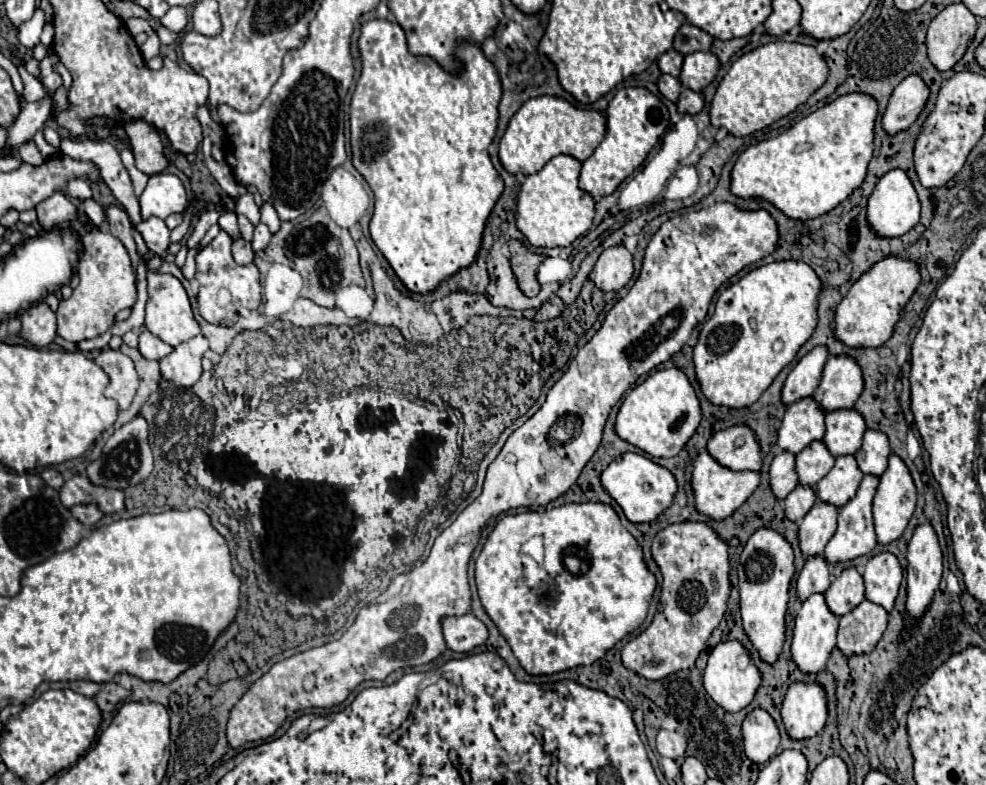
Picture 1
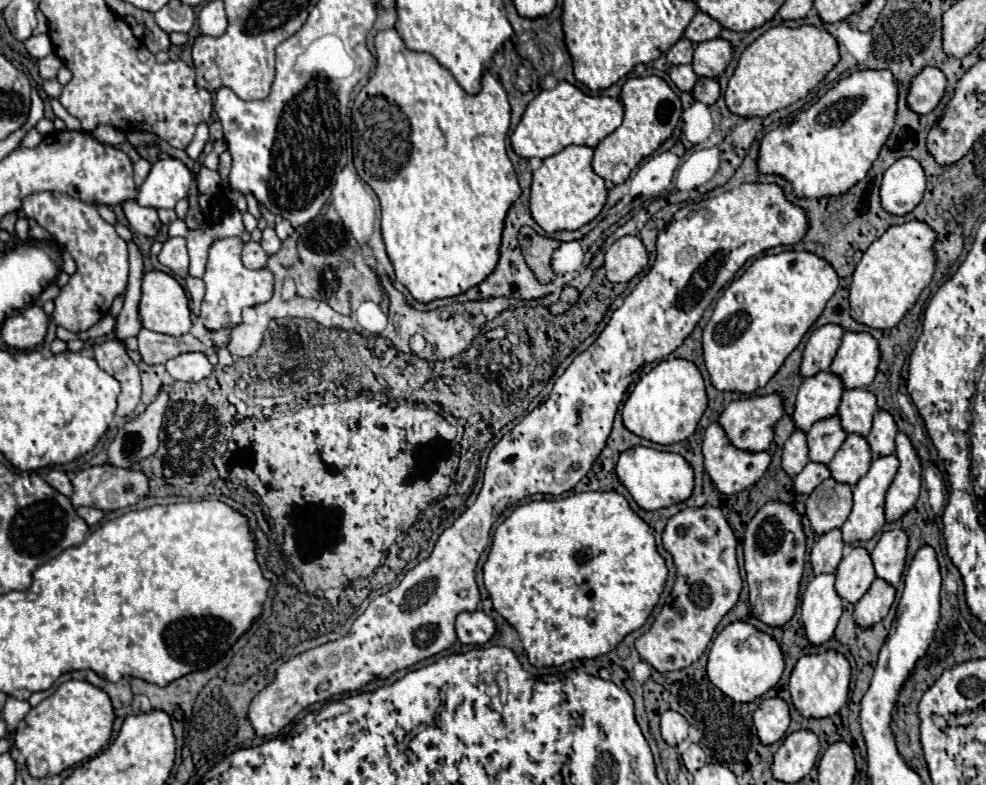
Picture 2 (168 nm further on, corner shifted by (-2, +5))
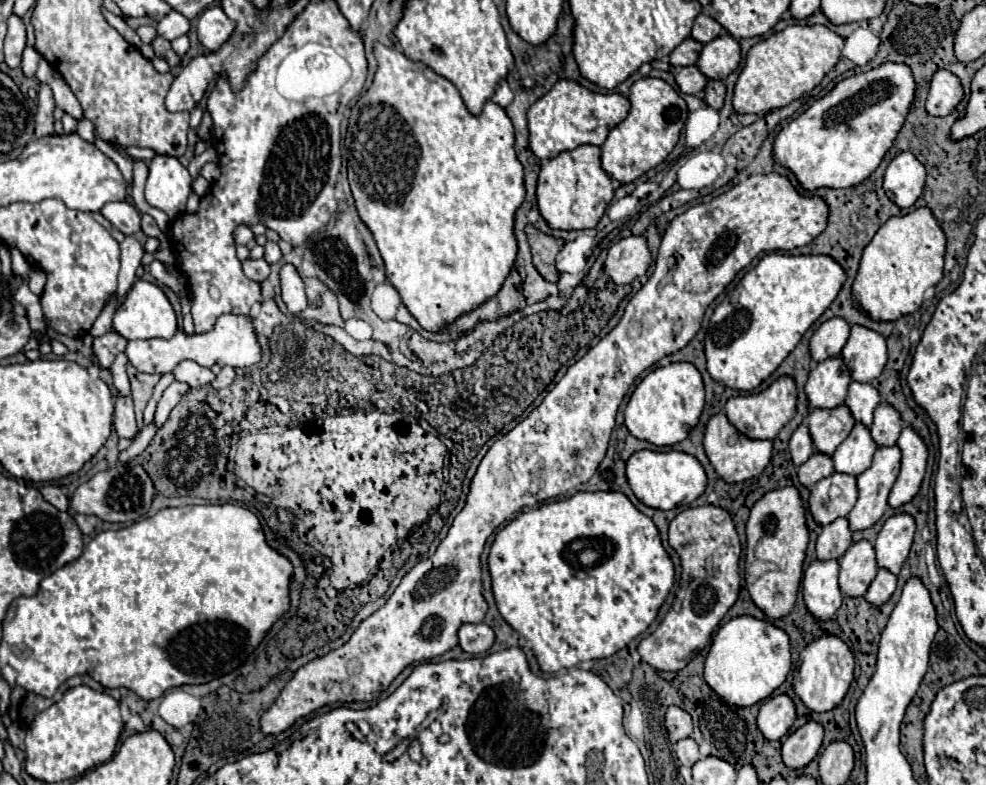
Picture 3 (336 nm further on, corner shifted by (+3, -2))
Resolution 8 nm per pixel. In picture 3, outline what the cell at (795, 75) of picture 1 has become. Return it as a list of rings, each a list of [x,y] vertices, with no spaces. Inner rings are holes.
[[[793,25],[753,45],[737,77],[733,109],[737,113],[763,115],[781,109],[801,95],[813,91],[841,57],[843,39],[825,25]]]

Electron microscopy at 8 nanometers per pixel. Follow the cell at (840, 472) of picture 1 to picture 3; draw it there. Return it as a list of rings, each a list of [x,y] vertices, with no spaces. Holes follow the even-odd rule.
[[[855,423],[849,437],[837,447],[831,459],[837,473],[847,473],[857,477],[859,473],[871,467],[875,451],[877,451],[877,445],[873,443],[869,429],[863,427],[861,423]]]

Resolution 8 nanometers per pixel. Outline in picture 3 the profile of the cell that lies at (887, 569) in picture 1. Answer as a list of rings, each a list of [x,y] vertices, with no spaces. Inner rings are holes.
[[[895,515],[885,521],[881,533],[875,541],[875,555],[877,565],[899,575],[915,533],[915,521],[911,515]]]

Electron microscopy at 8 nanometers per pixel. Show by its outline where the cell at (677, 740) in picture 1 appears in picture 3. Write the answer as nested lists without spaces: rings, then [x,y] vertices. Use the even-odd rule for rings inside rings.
[[[669,707],[665,713],[665,729],[667,729],[671,743],[691,737],[691,729],[693,729],[691,715],[679,707]]]

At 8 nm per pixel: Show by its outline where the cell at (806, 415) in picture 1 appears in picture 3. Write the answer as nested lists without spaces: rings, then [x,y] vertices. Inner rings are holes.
[[[841,357],[821,361],[807,379],[805,395],[809,409],[835,409],[843,405],[851,373],[843,365]]]

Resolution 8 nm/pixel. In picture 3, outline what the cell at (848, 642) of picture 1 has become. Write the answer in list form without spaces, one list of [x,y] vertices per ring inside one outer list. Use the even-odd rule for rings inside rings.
[[[879,569],[877,577],[873,579],[873,583],[869,585],[869,589],[865,593],[865,599],[873,607],[881,607],[881,605],[885,605],[889,601],[895,587],[897,587],[897,577],[893,573],[885,571],[885,569]]]

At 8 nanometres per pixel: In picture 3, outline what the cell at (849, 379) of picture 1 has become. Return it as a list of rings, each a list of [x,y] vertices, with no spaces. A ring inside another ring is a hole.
[[[853,325],[841,357],[849,367],[853,381],[871,383],[875,377],[879,377],[887,361],[885,339],[871,329]]]

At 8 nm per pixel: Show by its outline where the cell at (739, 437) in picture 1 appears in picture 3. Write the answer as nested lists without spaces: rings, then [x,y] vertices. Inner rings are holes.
[[[779,377],[773,385],[757,395],[737,395],[731,397],[725,405],[725,415],[729,423],[749,439],[775,439],[779,429],[795,415],[795,383],[791,377]]]

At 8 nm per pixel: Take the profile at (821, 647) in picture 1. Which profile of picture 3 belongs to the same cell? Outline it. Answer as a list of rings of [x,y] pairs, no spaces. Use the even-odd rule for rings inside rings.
[[[813,561],[803,577],[803,599],[807,611],[817,621],[833,619],[841,607],[841,591],[837,585],[839,563],[837,561]]]

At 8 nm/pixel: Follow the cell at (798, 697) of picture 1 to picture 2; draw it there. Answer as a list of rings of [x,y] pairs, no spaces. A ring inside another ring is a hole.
[[[826,650],[822,654],[806,654],[802,656],[790,676],[790,694],[792,704],[802,716],[834,716],[848,700],[848,688],[850,688],[850,664],[844,658],[844,654],[836,650]]]

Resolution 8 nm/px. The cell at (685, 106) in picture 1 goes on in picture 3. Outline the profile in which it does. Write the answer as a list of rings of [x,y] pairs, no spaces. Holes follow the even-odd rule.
[[[709,79],[705,85],[705,103],[713,109],[721,109],[723,107],[723,99],[725,99],[725,85],[723,81],[713,81]]]

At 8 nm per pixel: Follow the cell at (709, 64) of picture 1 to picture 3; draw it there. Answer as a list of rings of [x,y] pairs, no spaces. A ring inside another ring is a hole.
[[[721,35],[703,47],[697,59],[697,67],[707,79],[725,79],[739,67],[739,61],[739,43],[731,35]]]

